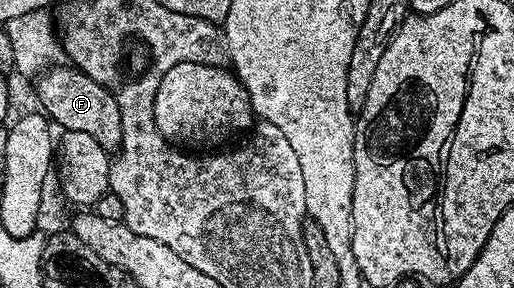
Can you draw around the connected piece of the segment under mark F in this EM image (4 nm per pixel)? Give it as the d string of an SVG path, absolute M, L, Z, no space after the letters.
M58 65L44 72L36 80L35 86L40 110L56 126L58 123L62 132L87 133L95 137L95 141L99 141L99 145L103 145L103 149L110 153L116 153L120 149L123 141L123 121L119 117L117 96L106 84L95 81L72 65Z

